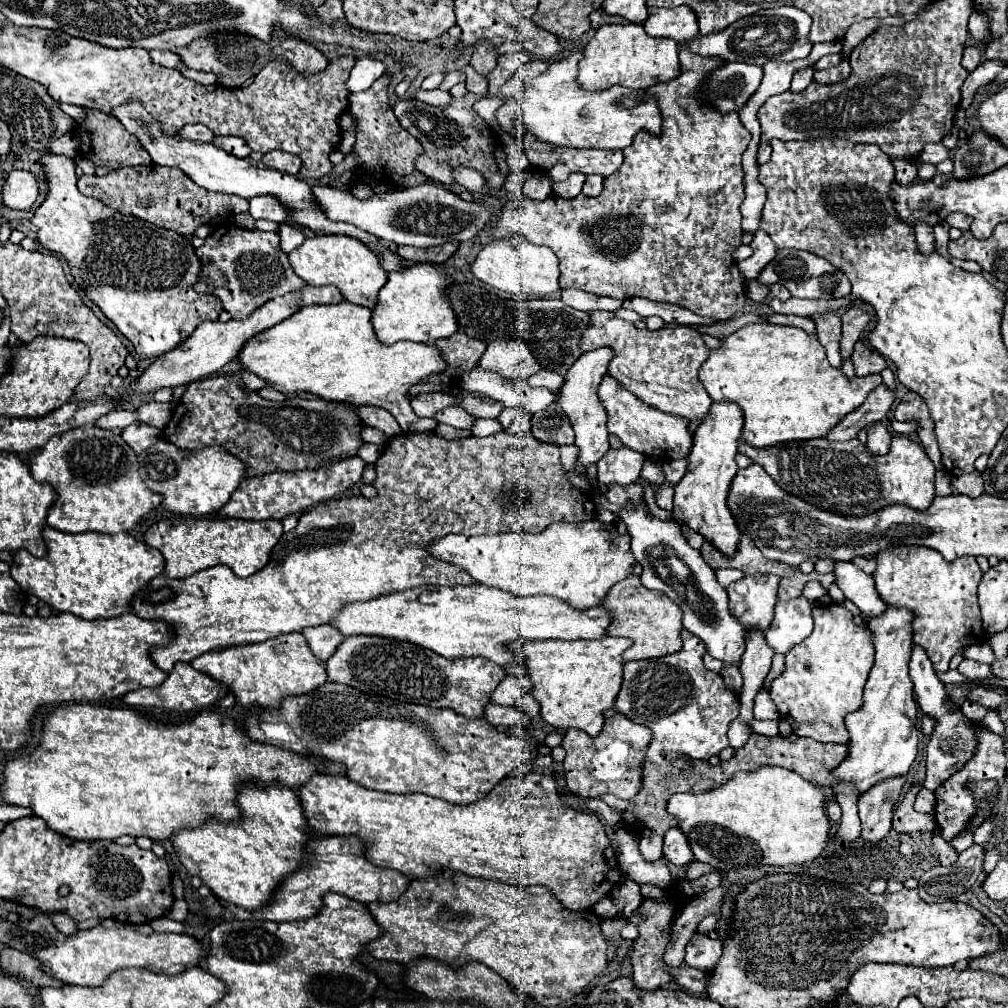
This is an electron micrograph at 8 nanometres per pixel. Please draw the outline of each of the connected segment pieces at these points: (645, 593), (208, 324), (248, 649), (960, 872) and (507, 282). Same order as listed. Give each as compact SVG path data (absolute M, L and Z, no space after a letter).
M629 575L627 579L615 583L601 605L611 613L611 623L607 627L607 635L613 637L629 637L633 641L633 647L629 647L623 653L625 661L633 659L653 659L663 657L667 653L675 653L681 649L681 613L679 607L659 591L651 591L641 585L637 575Z
M325 285L325 287L303 287L299 291L287 293L283 297L275 297L271 301L267 301L263 307L255 309L249 317L245 319L229 319L227 323L221 321L203 321L193 333L191 337L187 337L187 341L183 341L183 345L179 345L177 349L161 355L159 359L155 359L145 371L143 375L137 379L137 383L131 387L129 395L143 395L143 393L155 393L161 387L177 387L177 385L189 385L197 379L203 379L215 371L219 371L223 365L227 365L229 361L237 359L241 347L245 345L245 341L251 339L251 335L257 335L265 329L269 329L271 325L277 325L279 321L291 317L293 313L297 313L301 307L307 305L335 305L335 303L343 303L343 295L339 293L337 287L333 285Z
M287 633L263 643L237 645L227 649L215 649L199 655L191 661L195 669L211 675L213 679L229 685L237 701L247 709L251 705L277 709L285 695L301 695L323 685L327 681L325 663L313 657L305 637L301 633Z
M971 845L965 849L955 865L933 867L919 877L917 893L925 903L941 903L957 899L961 893L971 889L983 869L985 849L981 845Z
M511 235L505 239L493 239L487 243L477 259L471 265L471 271L477 279L501 289L511 291L519 299L535 299L535 297L547 297L549 293L559 291L559 267L557 257L547 247L533 245L525 241L521 235Z

